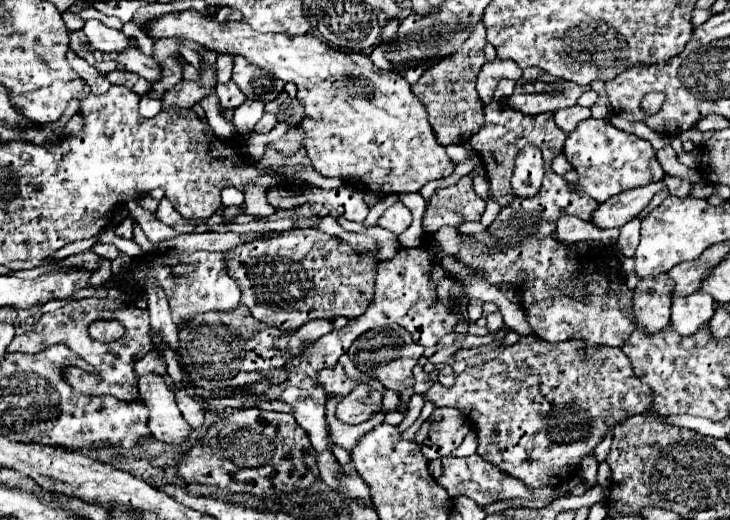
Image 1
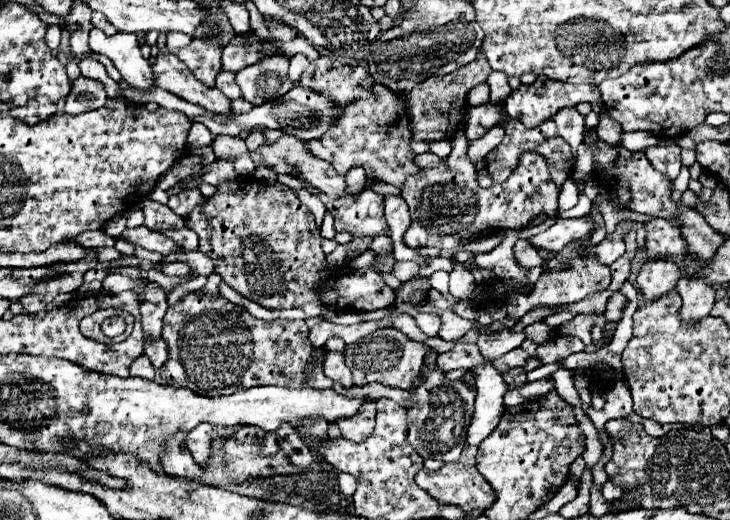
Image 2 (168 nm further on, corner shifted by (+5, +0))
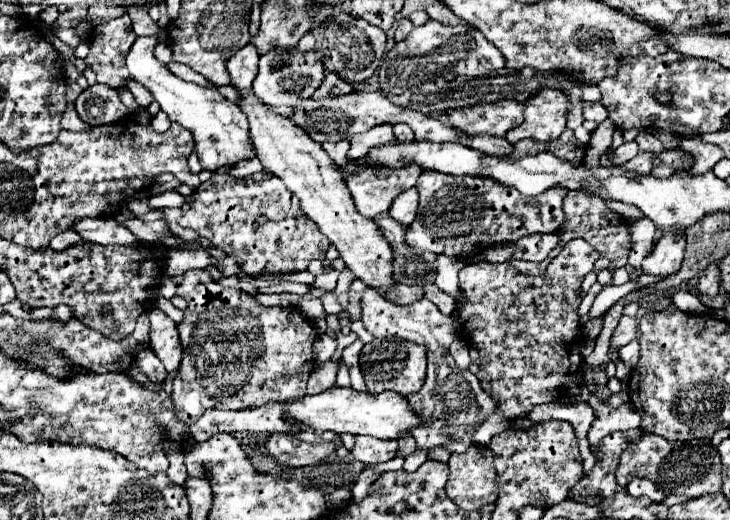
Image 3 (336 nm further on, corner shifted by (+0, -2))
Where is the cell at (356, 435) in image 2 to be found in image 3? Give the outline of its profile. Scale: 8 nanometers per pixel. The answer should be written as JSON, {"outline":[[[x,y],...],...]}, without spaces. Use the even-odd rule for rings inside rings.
{"outline":[[[356,437],[356,445],[352,449],[352,455],[366,463],[366,465],[378,465],[382,461],[390,461],[396,457],[398,443],[396,441],[382,441],[374,437]]]}

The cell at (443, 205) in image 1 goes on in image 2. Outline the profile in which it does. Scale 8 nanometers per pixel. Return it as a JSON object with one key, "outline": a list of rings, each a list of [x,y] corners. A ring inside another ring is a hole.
{"outline":[[[461,127],[461,131],[453,135],[453,151],[445,159],[445,163],[437,169],[423,169],[421,173],[427,175],[417,177],[415,187],[409,185],[405,193],[405,201],[413,215],[413,223],[403,237],[405,245],[451,249],[463,243],[461,233],[467,233],[467,241],[473,241],[477,237],[485,237],[501,229],[519,229],[539,213],[545,213],[549,217],[557,215],[559,189],[549,179],[547,161],[543,155],[535,151],[521,153],[517,167],[513,169],[513,173],[503,185],[495,183],[489,189],[481,189],[477,183],[475,165],[471,165],[471,161],[465,159],[467,143],[469,141]]]}

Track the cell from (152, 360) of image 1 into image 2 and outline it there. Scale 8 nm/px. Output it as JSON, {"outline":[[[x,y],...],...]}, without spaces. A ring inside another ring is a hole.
{"outline":[[[147,339],[145,341],[145,357],[149,357],[151,365],[159,369],[167,361],[167,345],[163,339]]]}

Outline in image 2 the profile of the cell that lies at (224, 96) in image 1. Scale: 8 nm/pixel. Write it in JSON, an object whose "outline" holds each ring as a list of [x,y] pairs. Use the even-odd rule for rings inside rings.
{"outline":[[[221,71],[215,79],[215,87],[227,97],[227,99],[239,99],[241,97],[241,91],[239,87],[235,85],[235,73],[227,73],[227,71]]]}

